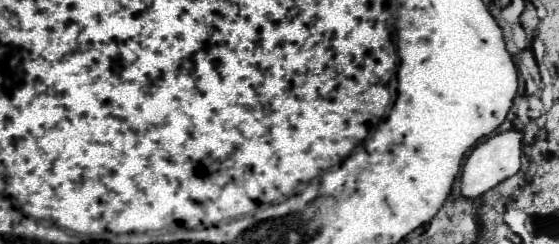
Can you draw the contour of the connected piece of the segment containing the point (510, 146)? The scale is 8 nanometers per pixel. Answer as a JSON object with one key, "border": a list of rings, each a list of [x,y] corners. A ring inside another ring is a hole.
{"border":[[[509,129],[479,143],[465,161],[463,175],[461,175],[461,195],[479,197],[487,189],[501,183],[503,179],[515,175],[521,167],[521,139],[523,139],[523,133],[519,129]]]}

